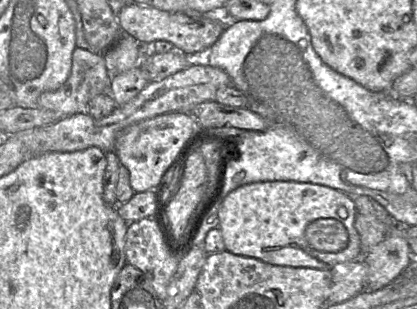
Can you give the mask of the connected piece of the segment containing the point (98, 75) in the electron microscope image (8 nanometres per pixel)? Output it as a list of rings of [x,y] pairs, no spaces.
[[[76,47],[72,54],[72,68],[67,81],[55,91],[43,92],[37,106],[61,114],[61,118],[87,111],[89,102],[103,93],[110,93],[112,74],[108,71],[103,54]]]

